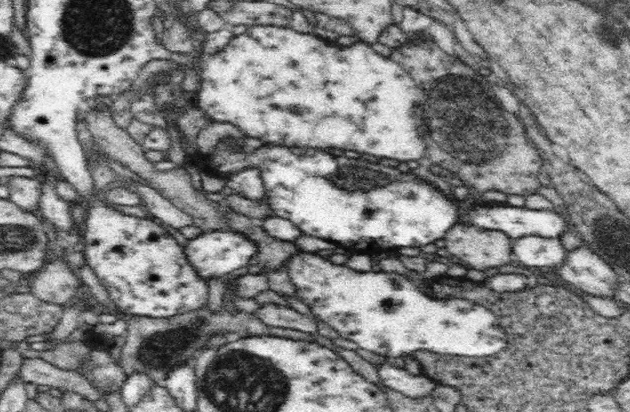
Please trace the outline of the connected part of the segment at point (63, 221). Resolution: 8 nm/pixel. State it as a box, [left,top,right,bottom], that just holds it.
[41,177,75,233]

